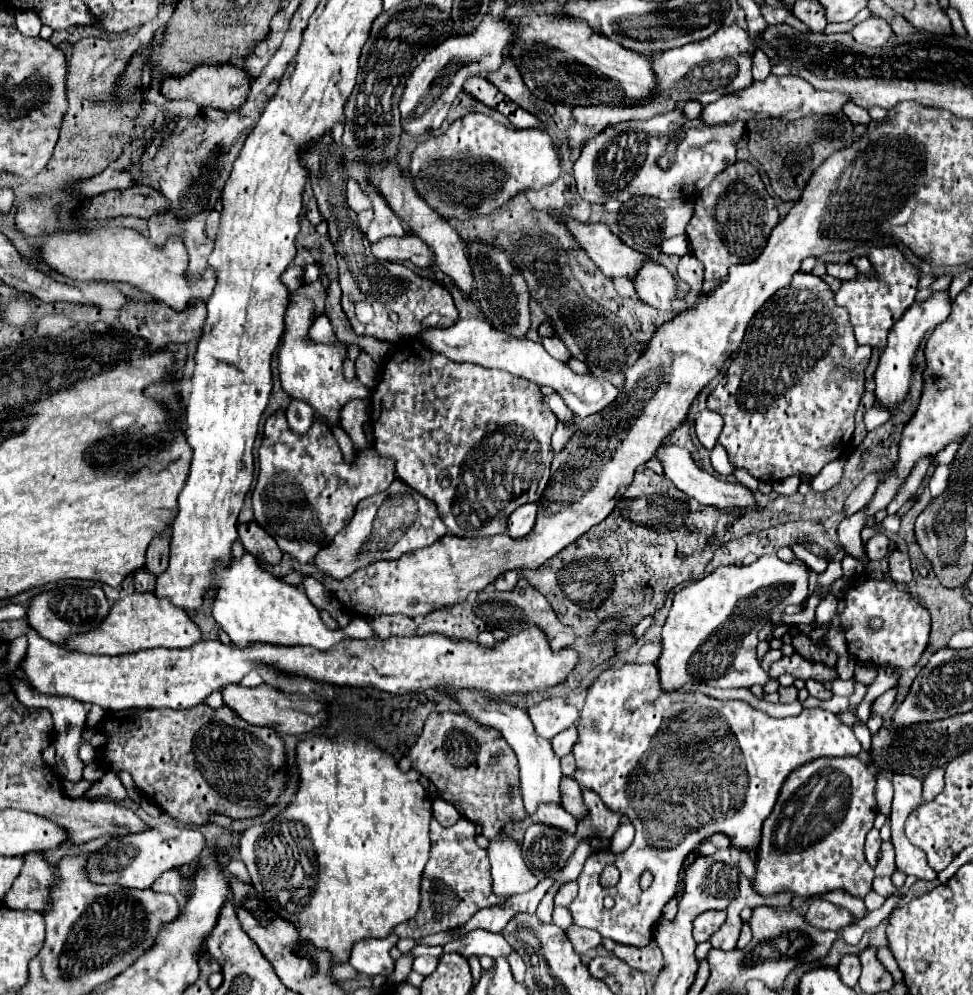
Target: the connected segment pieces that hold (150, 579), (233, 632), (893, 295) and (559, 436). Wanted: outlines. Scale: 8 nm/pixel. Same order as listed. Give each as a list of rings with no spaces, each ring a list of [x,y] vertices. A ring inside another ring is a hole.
[[[140,568],[140,570],[134,574],[134,588],[136,588],[136,592],[140,592],[140,594],[154,592],[154,584],[156,584],[156,576],[150,576],[150,572],[146,572],[144,568]]]
[[[250,554],[242,560],[232,560],[230,568],[218,568],[214,576],[214,590],[216,602],[212,606],[212,616],[238,648],[248,648],[252,644],[276,644],[328,650],[342,640],[364,640],[376,636],[364,618],[354,618],[342,630],[330,630],[322,622],[320,610],[310,604],[308,596],[300,588],[294,588],[266,572]]]
[[[874,246],[868,254],[868,260],[874,267],[874,274],[858,274],[854,280],[842,280],[840,290],[834,292],[834,302],[848,310],[858,344],[868,344],[882,350],[886,346],[890,328],[916,298],[920,272],[896,246]]]
[[[558,420],[558,426],[556,426],[554,434],[552,434],[552,450],[554,450],[554,452],[564,450],[564,446],[566,446],[568,440],[574,436],[574,432],[576,432],[576,426],[566,426],[564,422]]]

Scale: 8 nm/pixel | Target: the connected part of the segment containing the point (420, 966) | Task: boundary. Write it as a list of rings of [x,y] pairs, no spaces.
[[[420,956],[420,958],[414,960],[412,970],[418,972],[418,974],[422,974],[422,976],[428,976],[428,974],[434,972],[436,966],[438,966],[438,958],[432,958],[432,956]]]

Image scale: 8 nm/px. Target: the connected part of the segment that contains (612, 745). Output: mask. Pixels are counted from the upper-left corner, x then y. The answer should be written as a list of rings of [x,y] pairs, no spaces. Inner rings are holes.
[[[624,664],[624,666],[618,666],[618,668],[608,668],[604,670],[596,680],[594,684],[588,688],[588,696],[586,696],[586,702],[584,702],[584,708],[580,712],[580,720],[576,724],[578,728],[578,742],[574,744],[572,748],[572,754],[576,758],[576,772],[574,772],[574,778],[578,780],[580,786],[584,788],[590,788],[594,790],[602,802],[618,812],[618,814],[624,814],[630,818],[632,826],[636,828],[636,838],[634,842],[630,844],[630,848],[626,848],[624,852],[620,854],[612,854],[612,852],[592,852],[584,864],[584,870],[582,874],[578,876],[578,896],[574,898],[574,902],[568,906],[570,914],[572,914],[572,920],[574,924],[578,926],[584,926],[584,928],[592,928],[596,932],[600,932],[604,938],[610,938],[618,944],[626,944],[626,946],[636,946],[636,948],[644,948],[652,942],[652,930],[654,930],[654,924],[662,918],[662,908],[666,906],[666,902],[670,898],[674,898],[676,894],[676,886],[680,882],[680,872],[682,872],[682,864],[684,864],[684,858],[704,840],[704,838],[710,838],[712,834],[716,832],[724,832],[732,838],[732,844],[734,846],[740,846],[740,848],[746,848],[746,850],[756,850],[758,846],[758,836],[762,834],[762,822],[766,820],[766,816],[770,814],[770,808],[774,808],[774,800],[778,798],[778,792],[782,788],[782,780],[786,780],[786,776],[792,772],[792,768],[798,768],[810,760],[816,760],[820,756],[858,756],[860,752],[860,742],[856,740],[854,732],[850,726],[842,724],[838,720],[836,714],[828,712],[828,710],[822,710],[822,708],[812,708],[812,710],[802,710],[802,714],[794,716],[794,718],[772,718],[760,710],[754,710],[750,704],[746,704],[744,700],[716,700],[712,696],[706,696],[706,694],[700,694],[700,692],[684,692],[684,690],[672,690],[672,692],[666,692],[662,686],[660,686],[660,678],[658,678],[658,666],[656,664]],[[612,864],[618,868],[620,872],[620,880],[616,886],[612,888],[604,888],[600,884],[600,874],[602,870]],[[642,872],[650,872],[652,874],[652,884],[650,888],[646,888],[646,892],[636,892],[636,880],[642,876]],[[606,896],[612,896],[616,900],[614,908],[606,908],[604,906],[604,898]]]

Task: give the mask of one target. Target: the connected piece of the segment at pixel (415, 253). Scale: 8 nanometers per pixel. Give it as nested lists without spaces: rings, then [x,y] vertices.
[[[386,236],[378,244],[372,244],[374,256],[382,260],[398,260],[398,262],[412,262],[418,268],[434,268],[434,252],[426,242],[422,242],[418,236]]]

